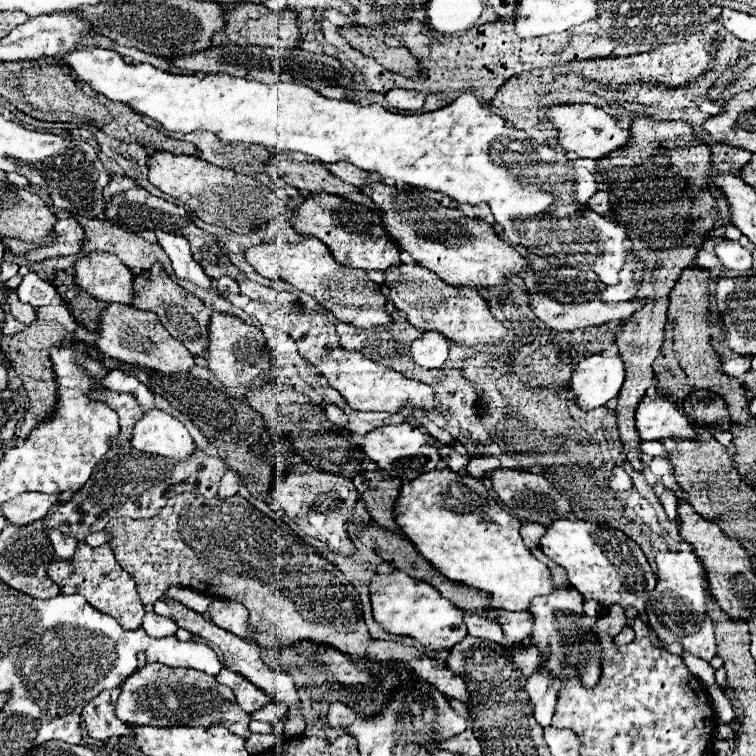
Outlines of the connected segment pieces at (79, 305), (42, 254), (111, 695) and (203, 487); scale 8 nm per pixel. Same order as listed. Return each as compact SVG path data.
M58 270L52 278L52 284L56 286L64 304L70 308L70 314L76 320L76 324L90 330L90 332L96 332L98 330L98 316L100 316L102 308L106 308L106 304L92 298L90 294L86 294L72 280L74 278L70 272Z
M74 218L58 220L54 224L54 242L48 242L44 246L38 246L38 248L26 252L24 258L28 262L40 262L44 258L52 258L52 256L60 256L60 254L62 256L78 254L82 248L82 238L84 238L84 230Z
M120 688L100 692L100 696L90 700L82 710L82 718L90 738L106 742L112 736L130 736L132 728L128 724L120 724L120 720L114 716L114 704L118 700L118 694Z
M112 446L102 460L94 466L94 472L82 492L78 492L72 500L58 506L54 514L48 514L42 524L58 528L60 532L72 534L78 542L84 542L84 538L92 532L104 530L104 524L110 518L118 516L130 516L130 518L150 518L158 514L166 500L174 494L192 492L204 498L214 498L220 478L228 470L228 464L216 454L206 456L204 452L196 450L190 460L176 462L166 460L162 456L152 456L142 450L136 450L134 446Z

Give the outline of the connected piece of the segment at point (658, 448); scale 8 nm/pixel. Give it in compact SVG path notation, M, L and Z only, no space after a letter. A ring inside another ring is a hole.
M642 442L640 450L644 454L648 454L648 456L664 456L666 454L666 450L664 450L664 446L660 442Z

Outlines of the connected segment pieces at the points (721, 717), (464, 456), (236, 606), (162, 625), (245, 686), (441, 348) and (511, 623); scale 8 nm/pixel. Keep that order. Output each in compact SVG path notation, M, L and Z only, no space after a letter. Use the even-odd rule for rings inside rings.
M712 684L706 688L708 690L708 696L710 696L710 702L714 706L714 712L716 712L716 718L718 722L732 722L734 720L734 714L732 714L732 708L730 708L730 702L722 696L722 690L718 684Z
M454 440L452 446L440 446L440 456L446 462L446 466L450 470L454 470L454 472L458 472L460 468L468 466L468 462L470 462L470 456L468 456L466 448L456 440Z
M216 598L212 602L212 606L210 606L208 616L210 616L210 620L216 626L220 626L220 628L224 628L224 630L228 630L228 632L232 632L232 634L248 640L248 642L254 642L256 632L250 630L248 610L240 602L234 602L234 600L218 600Z
M146 612L144 620L142 620L142 628L150 636L172 636L178 630L178 626L174 624L174 620L164 618L164 616L158 616L154 612Z
M222 668L220 674L216 676L216 680L218 680L218 684L224 684L224 686L232 688L238 706L248 714L258 712L264 704L270 702L268 694L264 694L260 688L254 688L250 682L246 682L244 676L238 676L228 668Z
M428 330L410 344L408 356L422 368L440 368L448 356L448 340L440 332Z
M498 610L498 624L500 624L504 636L518 642L518 640L524 640L526 636L532 634L534 618L532 618L532 614L528 610L524 610L524 612Z

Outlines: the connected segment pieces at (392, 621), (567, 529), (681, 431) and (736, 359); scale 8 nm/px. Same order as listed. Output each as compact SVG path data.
M394 570L390 574L374 574L370 582L370 600L374 620L384 632L410 636L426 650L450 650L466 636L466 628L462 628L462 610L446 600L436 588L410 578L406 572Z
M560 518L546 528L540 548L548 558L566 568L570 586L578 590L584 600L598 600L606 608L620 604L622 608L632 606L640 614L646 612L646 596L654 590L656 576L640 546L624 532L586 520Z
M654 386L648 388L646 396L636 408L636 430L640 440L662 440L662 438L684 438L694 440L696 428L684 416L684 412L668 398L656 394Z
M730 356L728 360L722 362L720 366L720 372L726 374L726 376L732 376L732 378L740 378L744 372L750 370L750 356Z

